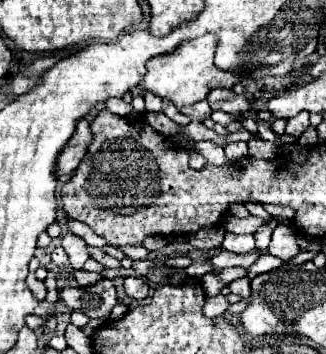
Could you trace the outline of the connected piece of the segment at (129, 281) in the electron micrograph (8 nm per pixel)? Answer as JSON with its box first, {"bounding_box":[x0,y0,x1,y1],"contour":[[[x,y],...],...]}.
{"bounding_box":[124,276,148,300],"contour":[[[128,276],[124,280],[124,290],[134,300],[144,300],[148,296],[148,284],[142,278],[136,278],[136,276]]]}

